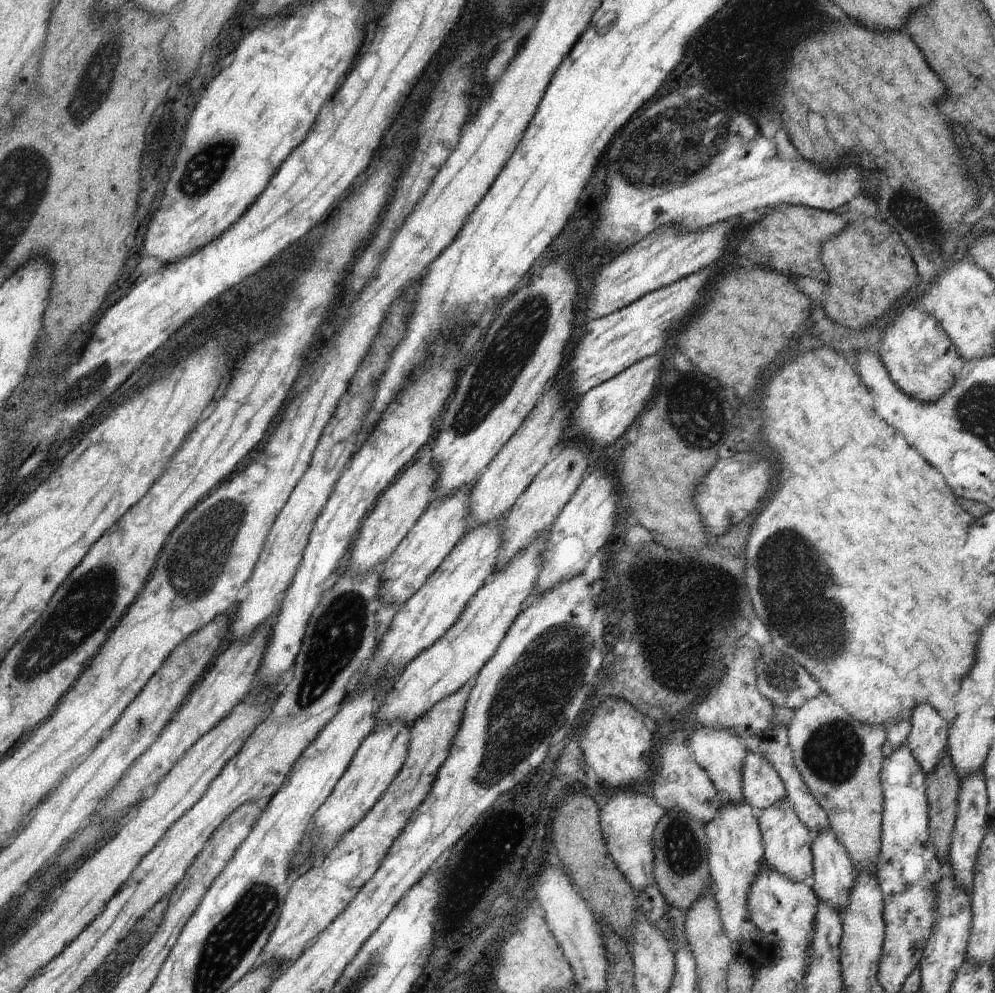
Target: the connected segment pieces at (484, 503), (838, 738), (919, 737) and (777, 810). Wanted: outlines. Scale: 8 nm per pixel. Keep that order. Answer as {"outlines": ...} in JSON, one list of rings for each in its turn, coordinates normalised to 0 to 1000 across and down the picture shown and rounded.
{"outlines":[[[[556,389],[550,397],[545,397],[542,407],[534,413],[525,431],[518,436],[512,445],[504,452],[504,455],[493,464],[485,479],[476,487],[473,493],[473,520],[475,520],[474,532],[487,530],[497,522],[505,522],[510,514],[514,515],[520,508],[522,501],[534,489],[541,480],[542,475],[557,462],[556,451],[562,447],[566,435],[568,435],[568,423],[570,417],[576,413],[568,413],[564,399],[558,395],[562,389]]],[[[828,700],[811,705],[798,717],[790,740],[799,775],[827,815],[832,832],[851,857],[860,878],[877,879],[885,852],[887,800],[883,776],[889,761],[890,735],[863,729]]],[[[923,707],[914,721],[915,736],[911,743],[911,752],[928,779],[940,775],[952,754],[952,728],[934,709]]],[[[790,806],[780,808],[777,812],[762,816],[760,819],[762,835],[766,844],[768,869],[775,876],[779,876],[781,880],[793,884],[795,888],[813,889],[816,882],[817,868],[814,854],[820,840],[813,838],[803,828],[803,825],[799,822]]]]}

